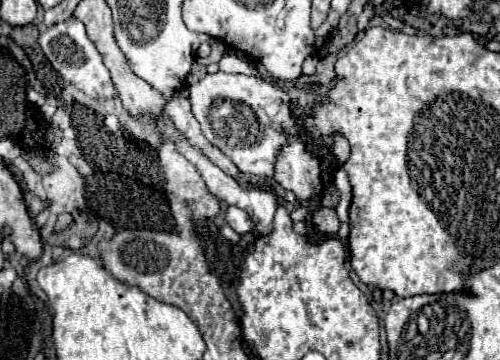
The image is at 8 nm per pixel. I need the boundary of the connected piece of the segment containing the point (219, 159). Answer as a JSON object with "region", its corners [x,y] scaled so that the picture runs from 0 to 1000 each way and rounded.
{"region":[[[346,267],[334,289],[330,289],[330,306],[326,317],[346,339],[350,361],[370,383],[378,389],[378,400],[386,411],[394,411],[406,433],[414,433],[430,461],[438,461],[450,483],[458,483],[462,494],[474,494],[478,489],[478,472],[474,461],[438,417],[430,411],[398,361],[398,344],[382,311],[382,289],[374,272],[362,272],[362,267]]]}

